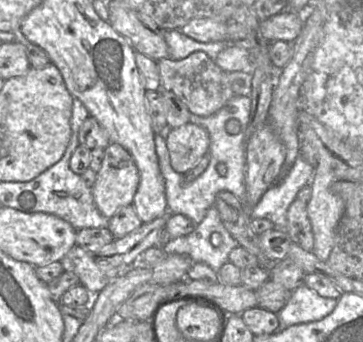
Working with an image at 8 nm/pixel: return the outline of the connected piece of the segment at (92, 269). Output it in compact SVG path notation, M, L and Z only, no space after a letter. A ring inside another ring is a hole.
M79 246L72 247L60 260L65 272L74 273L80 285L97 294L119 278L117 268L108 263L97 263L91 253Z

